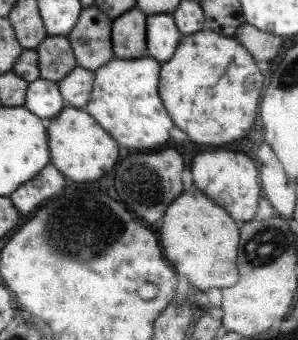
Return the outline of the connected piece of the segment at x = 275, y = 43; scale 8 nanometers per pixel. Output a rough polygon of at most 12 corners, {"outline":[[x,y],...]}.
{"outline":[[247,21],[233,38],[257,62],[275,58],[281,38],[261,32]]}

